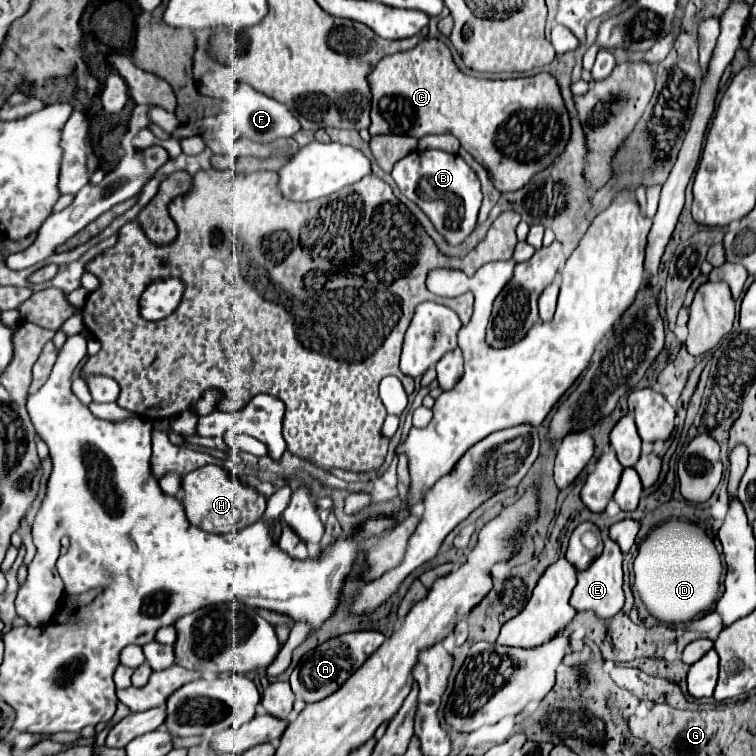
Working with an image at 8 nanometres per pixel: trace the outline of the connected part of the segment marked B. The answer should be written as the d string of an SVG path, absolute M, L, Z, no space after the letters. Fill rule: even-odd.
M433 149L413 151L409 153L409 157L403 157L395 163L391 175L401 193L427 213L435 229L443 233L443 237L451 245L457 245L469 237L469 233L477 225L477 213L481 207L481 183L477 173L463 161L463 157Z

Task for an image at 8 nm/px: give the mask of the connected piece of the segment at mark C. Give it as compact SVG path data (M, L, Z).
M423 39L411 51L385 57L377 63L377 69L369 75L373 89L371 101L371 135L441 135L451 133L461 141L461 147L469 151L481 165L489 169L493 183L499 191L517 191L525 187L533 175L545 171L557 155L561 155L571 137L569 111L563 103L557 79L551 73L537 73L525 79L491 81L465 75L453 61L449 47L441 39Z

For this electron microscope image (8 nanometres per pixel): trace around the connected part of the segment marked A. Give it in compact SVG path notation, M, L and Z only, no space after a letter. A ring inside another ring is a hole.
M355 631L317 645L313 651L303 655L299 665L293 669L291 673L293 693L301 697L305 703L323 701L325 697L335 693L351 677L351 671L357 671L381 647L383 641L385 637L379 631Z

